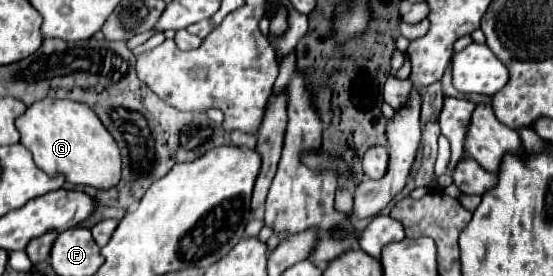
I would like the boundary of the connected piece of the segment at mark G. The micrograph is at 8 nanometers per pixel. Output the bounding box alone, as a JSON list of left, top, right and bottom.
[18,99,120,189]

